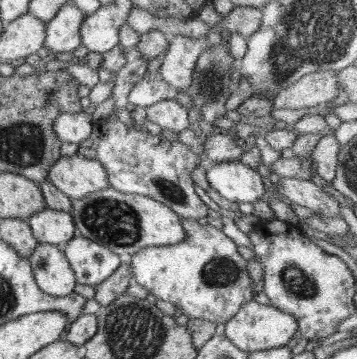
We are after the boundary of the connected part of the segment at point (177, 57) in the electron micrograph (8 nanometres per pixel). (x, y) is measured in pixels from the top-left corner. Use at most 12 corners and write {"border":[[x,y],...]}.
{"border":[[171,37],[159,77],[179,91],[193,82],[199,38]]}

